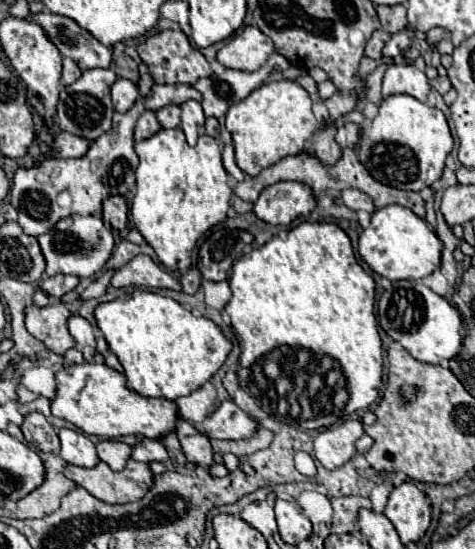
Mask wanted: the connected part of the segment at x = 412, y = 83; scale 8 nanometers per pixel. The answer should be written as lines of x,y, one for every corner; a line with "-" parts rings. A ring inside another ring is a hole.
391,64
383,78
383,96
391,96
391,94
409,94
425,102
429,96
427,76
421,70
417,70
413,64
407,66

